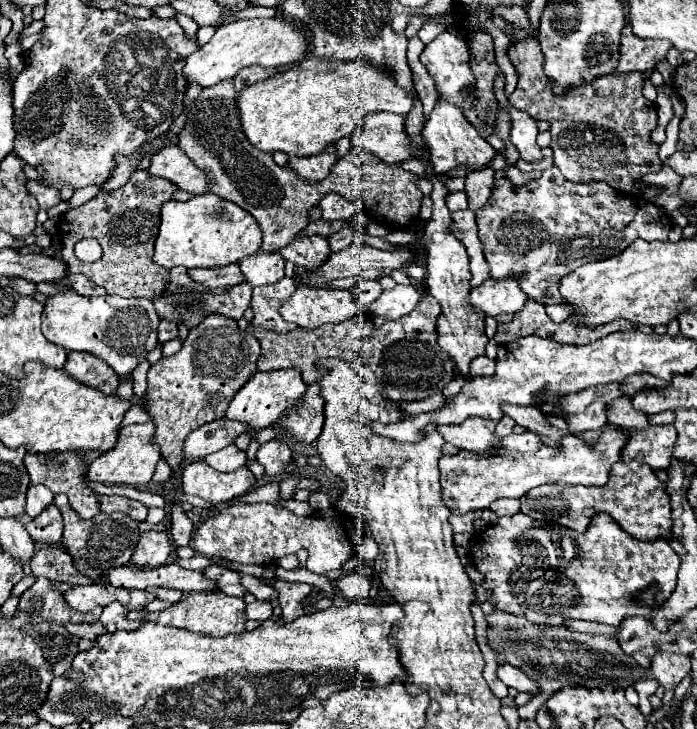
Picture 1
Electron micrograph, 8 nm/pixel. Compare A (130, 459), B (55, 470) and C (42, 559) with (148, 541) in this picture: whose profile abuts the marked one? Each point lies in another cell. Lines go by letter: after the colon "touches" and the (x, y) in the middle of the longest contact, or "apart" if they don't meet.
A: apart
B: apart
C: apart

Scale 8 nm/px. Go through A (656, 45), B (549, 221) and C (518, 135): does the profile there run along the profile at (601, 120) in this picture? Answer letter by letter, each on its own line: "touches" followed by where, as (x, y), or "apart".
A: touches (630, 72)
B: touches (579, 182)
C: touches (522, 111)

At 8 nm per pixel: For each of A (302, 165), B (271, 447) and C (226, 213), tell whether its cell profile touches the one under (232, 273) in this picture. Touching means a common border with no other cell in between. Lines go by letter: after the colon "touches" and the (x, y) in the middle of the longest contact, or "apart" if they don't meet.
A: apart
B: apart
C: touches (214, 266)

